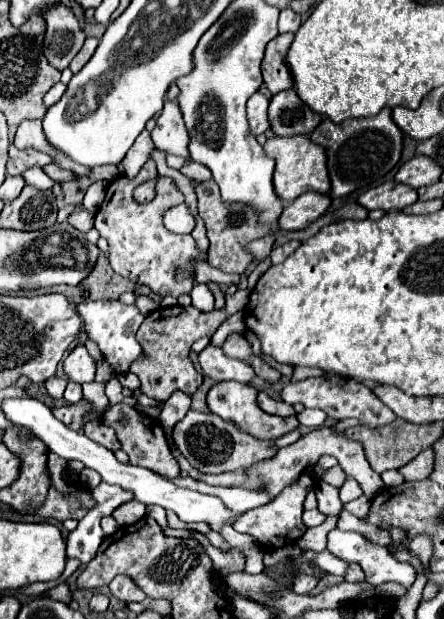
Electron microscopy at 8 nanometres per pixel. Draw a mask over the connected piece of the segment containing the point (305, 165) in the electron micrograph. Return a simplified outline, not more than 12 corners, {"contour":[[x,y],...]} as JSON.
{"contour":[[273,136],[265,154],[273,186],[289,204],[313,190],[327,194],[325,150],[309,136]]}

